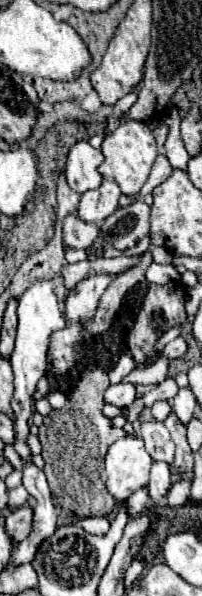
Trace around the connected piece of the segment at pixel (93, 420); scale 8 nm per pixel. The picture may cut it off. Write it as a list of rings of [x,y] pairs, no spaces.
[[[74,386],[62,410],[52,410],[44,416],[38,428],[42,444],[44,474],[52,496],[58,498],[64,510],[78,516],[104,516],[114,508],[114,498],[104,486],[104,454],[112,442],[126,436],[122,428],[114,428],[110,418],[102,414],[104,392],[108,386]]]

